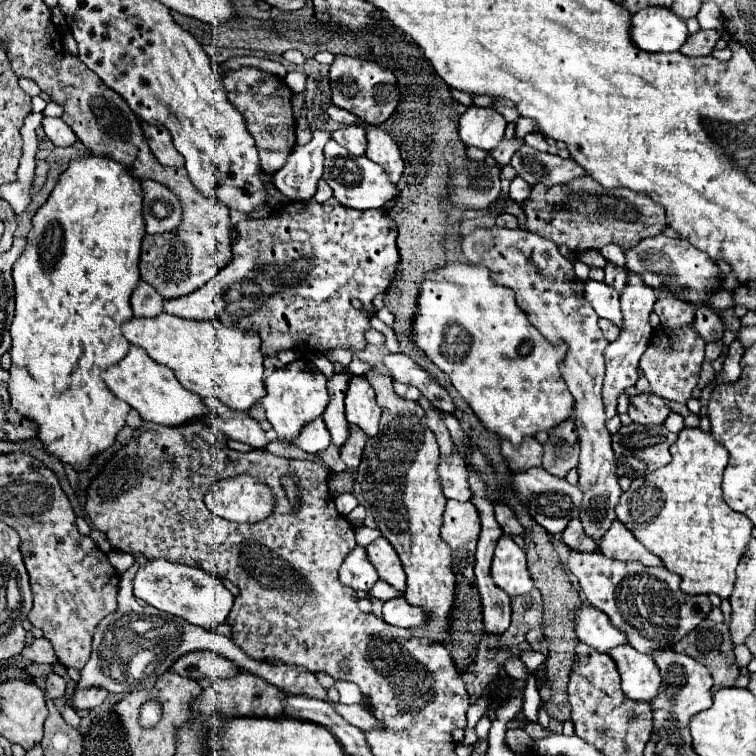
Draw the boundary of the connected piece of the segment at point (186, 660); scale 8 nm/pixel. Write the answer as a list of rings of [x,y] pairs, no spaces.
[[[191,651],[175,661],[171,665],[171,671],[189,679],[199,679],[199,677],[211,677],[211,679],[223,679],[223,677],[235,677],[239,669],[237,665],[213,651]]]

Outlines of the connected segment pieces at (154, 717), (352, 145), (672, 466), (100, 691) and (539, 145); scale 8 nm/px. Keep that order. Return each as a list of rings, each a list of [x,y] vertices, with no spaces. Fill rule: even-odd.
[[[147,701],[141,709],[141,717],[143,717],[143,725],[151,727],[161,719],[161,707],[157,701]]]
[[[361,125],[341,127],[333,133],[333,139],[353,155],[365,155],[365,129]]]
[[[685,427],[671,445],[671,463],[647,477],[633,479],[615,509],[617,519],[635,535],[647,551],[655,553],[665,569],[681,577],[687,595],[717,595],[729,599],[735,587],[735,569],[751,539],[753,523],[733,511],[721,497],[727,451],[711,439],[711,433]]]
[[[87,687],[87,689],[77,689],[77,693],[73,695],[73,703],[75,703],[75,709],[93,709],[97,705],[101,705],[107,697],[107,689],[103,687]]]
[[[529,133],[529,135],[525,135],[525,139],[523,139],[529,147],[533,147],[533,149],[537,149],[537,151],[541,151],[541,153],[545,153],[547,149],[549,149],[549,145],[545,143],[545,137],[541,135],[541,133]]]

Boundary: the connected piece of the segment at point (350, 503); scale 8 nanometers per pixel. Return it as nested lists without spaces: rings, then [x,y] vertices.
[[[343,493],[343,495],[335,497],[335,505],[337,505],[337,511],[341,515],[349,515],[359,505],[359,501],[351,493]]]

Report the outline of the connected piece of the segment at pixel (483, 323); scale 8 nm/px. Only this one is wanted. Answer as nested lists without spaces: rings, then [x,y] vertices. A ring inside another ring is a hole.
[[[447,261],[443,267],[431,271],[431,277],[425,277],[419,289],[419,313],[415,313],[413,319],[411,339],[451,377],[451,385],[473,407],[475,415],[489,431],[519,445],[523,435],[549,431],[573,413],[573,397],[559,373],[559,363],[567,353],[567,345],[549,343],[515,305],[511,289],[495,285],[489,275],[487,267],[455,261]]]

